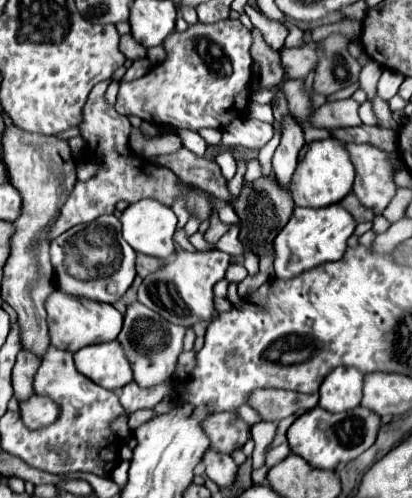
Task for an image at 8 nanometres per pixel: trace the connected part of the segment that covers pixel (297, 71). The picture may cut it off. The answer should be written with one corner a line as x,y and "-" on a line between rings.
307,43
303,47
283,49
281,61
285,65
285,73
291,79
305,79
311,71
317,69
319,57
317,57
317,43

